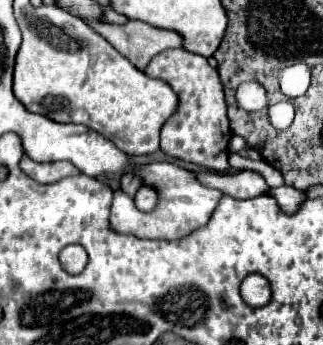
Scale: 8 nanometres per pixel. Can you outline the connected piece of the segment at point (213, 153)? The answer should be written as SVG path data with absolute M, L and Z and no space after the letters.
M169 49L159 53L149 61L145 73L149 77L167 81L179 95L179 111L165 123L161 131L161 149L171 157L225 173L231 167L227 149L231 141L231 127L219 73L211 67L207 58L185 49Z

